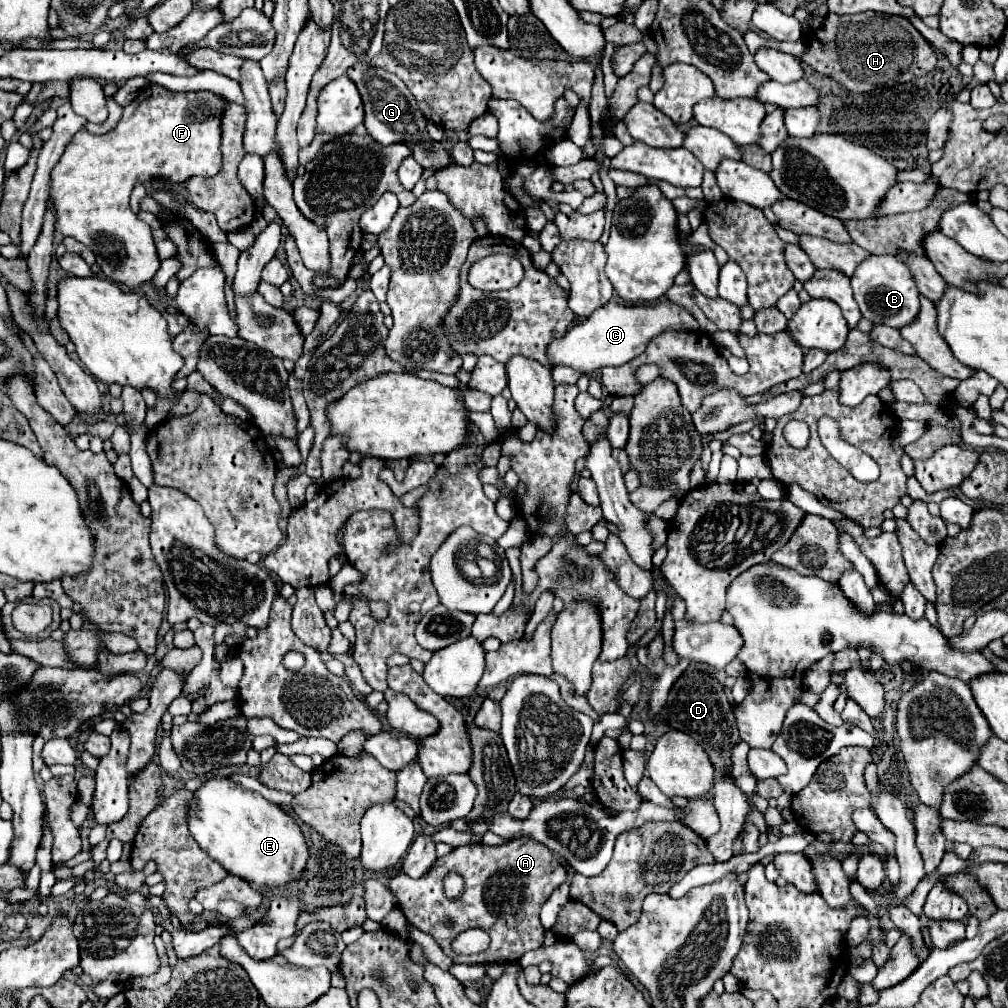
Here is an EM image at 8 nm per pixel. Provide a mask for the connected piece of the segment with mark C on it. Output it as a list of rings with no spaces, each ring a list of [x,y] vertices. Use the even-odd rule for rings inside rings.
[[[660,301],[656,305],[622,305],[622,303],[606,303],[598,307],[590,317],[574,325],[562,339],[554,339],[548,347],[548,359],[552,367],[570,367],[578,373],[592,373],[602,367],[618,367],[640,355],[648,341],[662,331],[696,331],[696,319],[680,305],[672,301]]]

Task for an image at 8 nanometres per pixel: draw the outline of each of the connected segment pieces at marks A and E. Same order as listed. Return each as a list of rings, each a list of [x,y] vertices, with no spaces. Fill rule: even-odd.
[[[512,839],[504,845],[496,845],[496,847],[488,847],[482,843],[472,843],[472,845],[464,845],[454,849],[452,853],[448,853],[446,857],[438,859],[438,863],[434,865],[434,869],[430,869],[426,875],[422,875],[422,879],[410,879],[404,871],[400,871],[398,875],[394,875],[390,879],[390,891],[394,893],[398,907],[402,909],[402,913],[406,915],[406,921],[414,927],[418,927],[420,931],[426,931],[434,937],[434,941],[440,945],[440,949],[454,961],[454,963],[482,963],[482,965],[490,965],[490,963],[516,963],[520,961],[520,957],[530,951],[530,949],[538,949],[544,941],[544,927],[540,925],[540,907],[544,905],[544,901],[550,897],[550,893],[560,887],[566,881],[566,869],[564,865],[540,843],[532,841],[532,839]],[[454,871],[464,879],[464,891],[458,899],[448,899],[444,893],[444,879],[446,875]],[[466,929],[484,929],[490,935],[490,947],[478,955],[468,955],[468,957],[460,957],[452,951],[450,943],[452,939]]]
[[[228,777],[204,781],[202,787],[194,791],[194,801],[186,817],[190,835],[210,859],[220,863],[228,873],[274,887],[302,877],[308,847],[300,827],[282,807]]]

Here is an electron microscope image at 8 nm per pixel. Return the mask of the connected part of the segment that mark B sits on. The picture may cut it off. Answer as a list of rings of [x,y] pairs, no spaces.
[[[868,255],[868,259],[864,259],[856,267],[850,281],[854,289],[854,299],[868,321],[888,327],[902,327],[918,315],[918,289],[912,281],[910,271],[894,255]]]

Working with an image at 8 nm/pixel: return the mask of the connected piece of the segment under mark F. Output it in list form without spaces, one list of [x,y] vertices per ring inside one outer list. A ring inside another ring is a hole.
[[[156,83],[140,91],[140,95],[124,107],[122,119],[106,135],[92,135],[86,129],[80,129],[78,135],[66,145],[62,159],[54,165],[50,173],[50,195],[46,207],[54,213],[54,231],[64,237],[74,237],[96,255],[96,263],[102,267],[104,275],[116,283],[124,283],[130,289],[136,289],[142,283],[148,283],[160,267],[156,255],[156,245],[150,233],[150,227],[140,221],[130,209],[130,193],[134,181],[148,179],[168,179],[168,181],[186,181],[194,175],[212,177],[220,171],[220,117],[224,99],[216,97],[210,91],[192,91],[192,93],[174,93]]]

